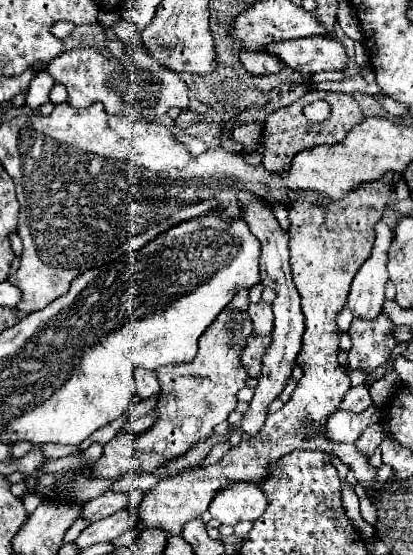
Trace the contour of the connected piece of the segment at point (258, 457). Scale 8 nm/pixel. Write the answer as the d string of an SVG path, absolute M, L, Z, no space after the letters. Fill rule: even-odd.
M385 173L377 181L367 181L357 185L347 193L343 205L319 205L313 199L313 191L287 191L287 197L293 199L289 205L289 249L291 249L291 271L295 287L301 295L301 309L305 315L305 333L303 347L297 355L297 365L303 369L303 377L297 381L297 387L291 399L275 413L267 415L261 431L239 445L231 447L229 453L211 467L205 469L185 469L175 477L161 479L155 489L147 491L137 505L137 527L151 529L159 527L171 535L181 535L181 529L187 521L201 517L207 511L215 493L229 483L235 481L255 481L269 473L269 465L283 455L295 449L327 449L327 453L337 455L347 467L355 471L359 485L371 487L375 479L375 467L371 467L369 459L355 449L355 445L337 445L327 437L309 437L313 433L323 433L323 423L329 413L337 411L339 401L345 391L351 387L347 373L341 369L337 361L339 351L339 327L337 317L347 303L349 285L357 273L357 269L367 261L375 243L375 225L381 219L384 209L391 197L393 173Z

